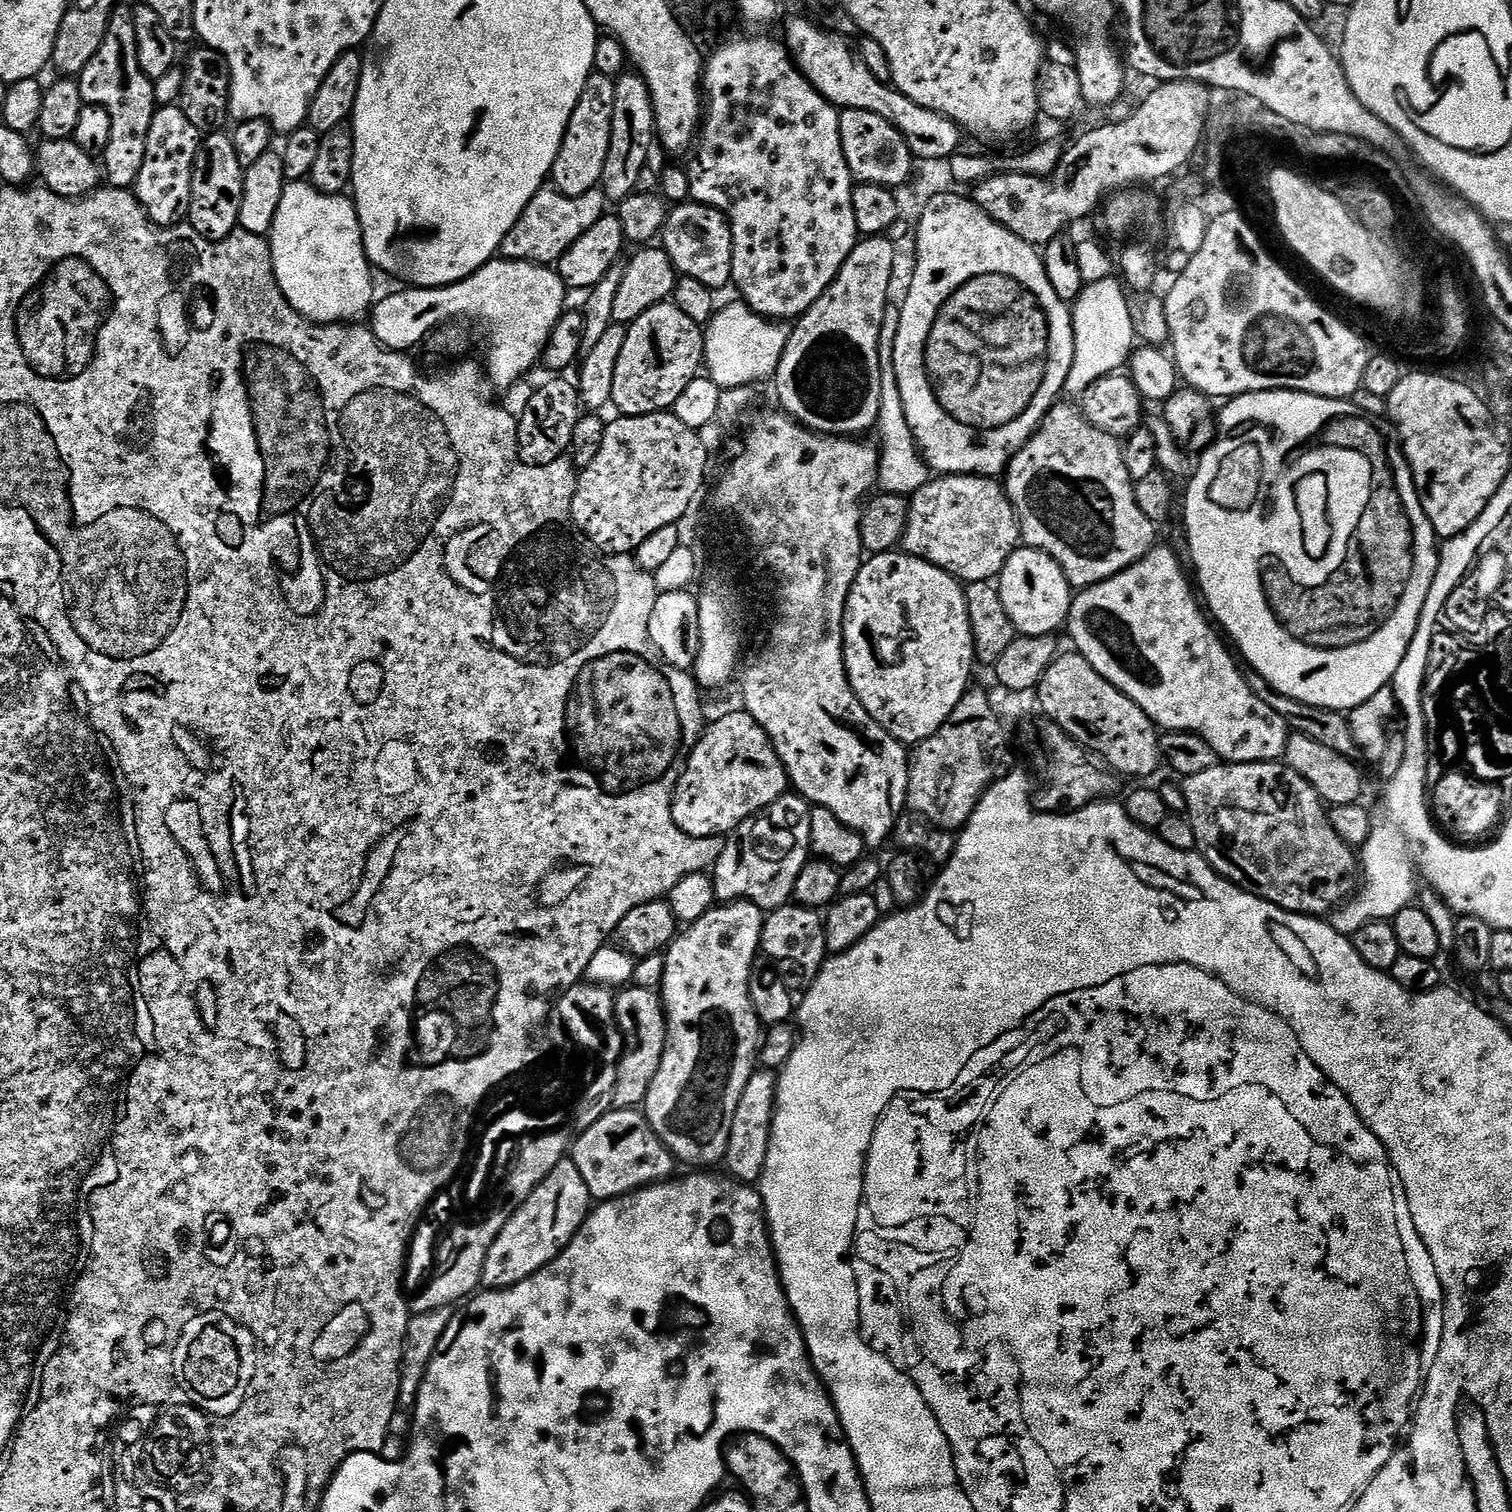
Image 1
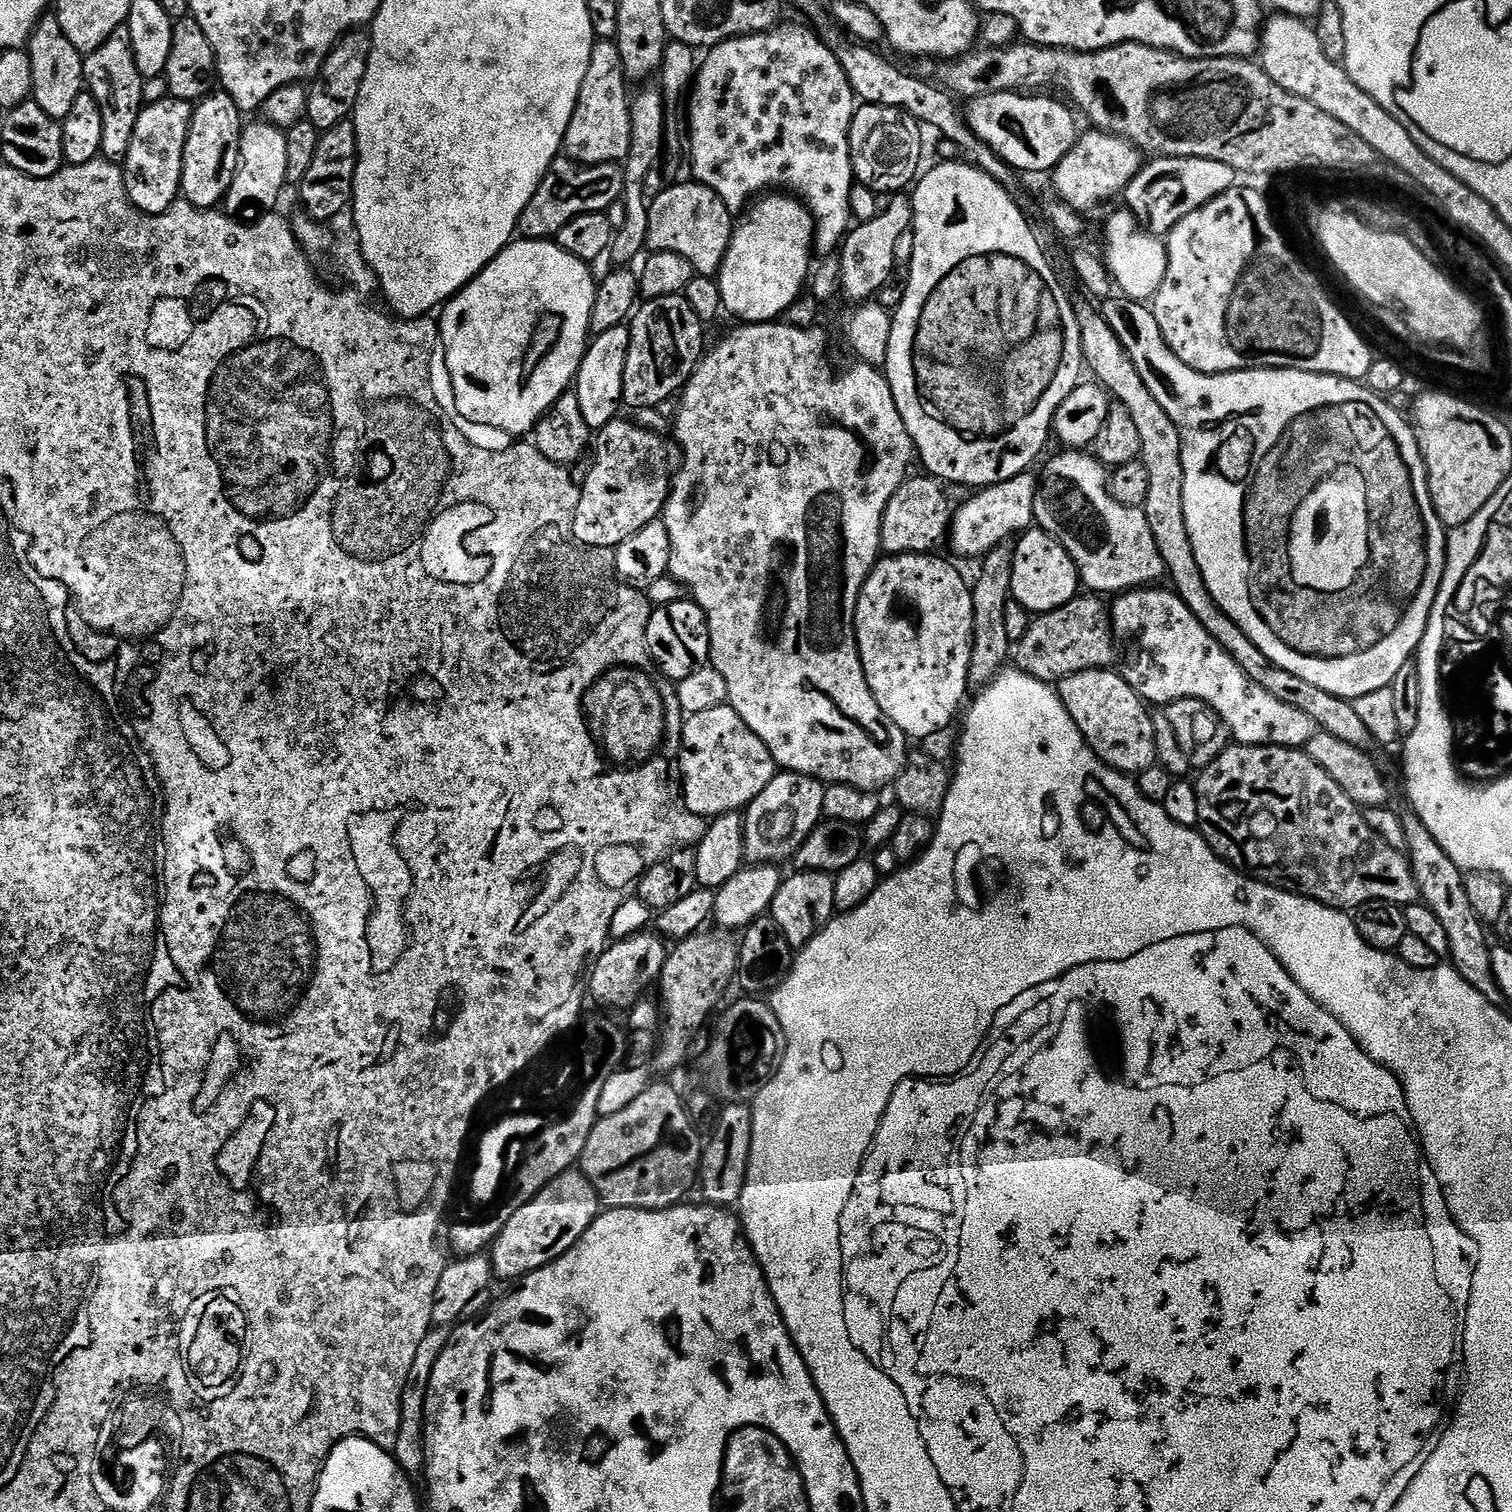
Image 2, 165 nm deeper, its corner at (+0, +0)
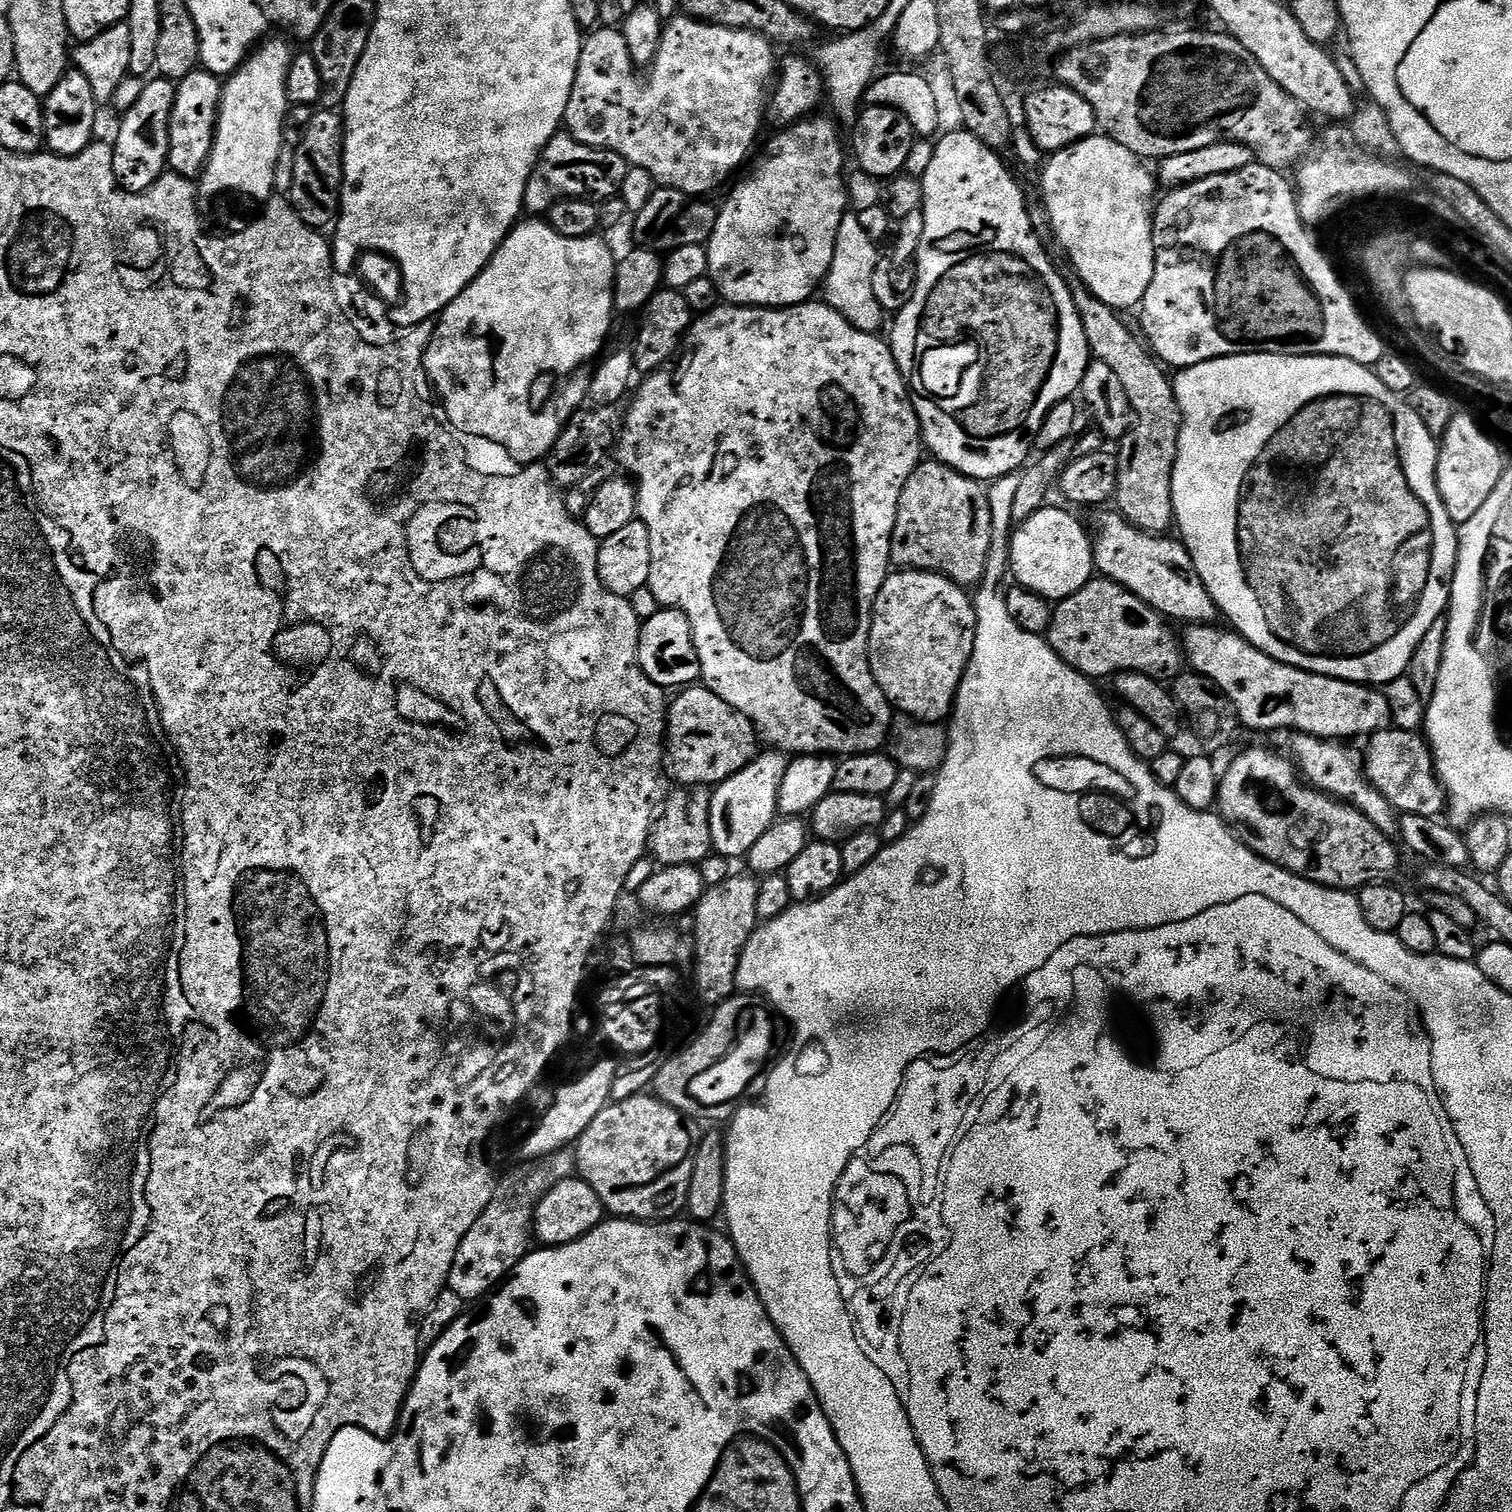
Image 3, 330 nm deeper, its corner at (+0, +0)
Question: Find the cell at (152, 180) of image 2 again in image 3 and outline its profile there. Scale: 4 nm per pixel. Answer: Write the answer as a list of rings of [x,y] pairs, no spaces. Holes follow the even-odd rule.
[[[149,79],[138,102],[120,117],[120,129],[112,144],[114,178],[128,192],[145,192],[154,187],[168,168],[170,150],[170,114],[174,110],[177,81]]]

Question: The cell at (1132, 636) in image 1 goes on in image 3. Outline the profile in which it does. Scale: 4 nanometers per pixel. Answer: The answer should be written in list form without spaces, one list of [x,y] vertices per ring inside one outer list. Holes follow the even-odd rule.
[[[1194,624],[1185,627],[1182,632],[1182,647],[1187,667],[1199,676],[1210,678],[1230,698],[1236,707],[1239,723],[1256,732],[1305,732],[1308,736],[1317,736],[1319,740],[1347,741],[1348,736],[1371,737],[1373,732],[1392,724],[1390,710],[1383,691],[1366,684],[1351,684],[1345,680],[1335,680],[1332,676],[1319,676],[1301,668],[1278,662],[1262,650],[1255,648],[1249,640],[1235,631],[1223,632],[1217,626]]]

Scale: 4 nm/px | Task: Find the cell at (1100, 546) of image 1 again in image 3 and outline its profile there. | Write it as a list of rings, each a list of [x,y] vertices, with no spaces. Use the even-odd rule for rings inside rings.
[[[1119,511],[1104,512],[1096,520],[1096,532],[1094,528],[1094,539],[1092,542],[1092,558],[1094,568],[1097,573],[1105,580],[1118,582],[1126,590],[1130,590],[1142,602],[1146,602],[1161,616],[1169,621],[1185,620],[1185,625],[1202,624],[1211,625],[1215,616],[1218,616],[1218,609],[1215,602],[1210,598],[1194,562],[1190,558],[1188,549],[1184,547],[1179,539],[1164,540],[1163,535],[1143,532],[1138,530],[1133,524],[1125,520]]]

